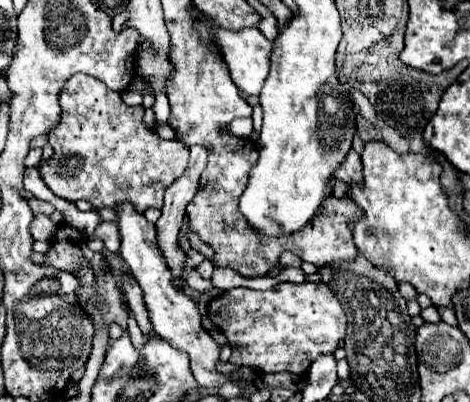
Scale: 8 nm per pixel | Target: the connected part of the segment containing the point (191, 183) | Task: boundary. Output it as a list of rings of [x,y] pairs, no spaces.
[[[194,145],[194,149],[190,149],[190,161],[188,161],[188,167],[184,171],[184,175],[174,181],[174,185],[170,189],[166,189],[166,195],[164,195],[164,207],[162,207],[162,215],[160,219],[156,221],[156,239],[158,239],[158,245],[166,257],[166,263],[172,271],[172,285],[184,293],[184,281],[182,281],[182,273],[184,273],[184,261],[186,261],[186,255],[184,251],[178,247],[178,231],[182,227],[182,219],[186,215],[186,205],[192,201],[194,193],[196,193],[196,187],[198,187],[198,179],[200,179],[200,173],[204,171],[206,167],[206,157],[208,157],[208,151]]]

